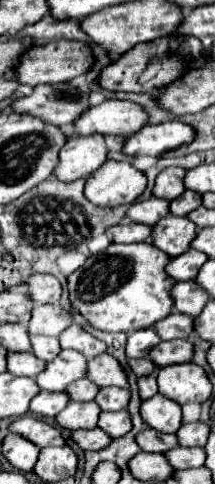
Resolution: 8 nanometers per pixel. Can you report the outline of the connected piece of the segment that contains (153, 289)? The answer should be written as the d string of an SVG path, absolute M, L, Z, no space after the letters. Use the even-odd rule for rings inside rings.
M147 242L111 244L103 254L99 254L97 260L87 262L85 266L77 268L73 274L67 276L69 302L93 328L103 332L131 332L131 330L149 328L157 320L167 318L173 308L173 298L169 296L169 288L175 284L175 280L165 274L167 262L169 256Z

